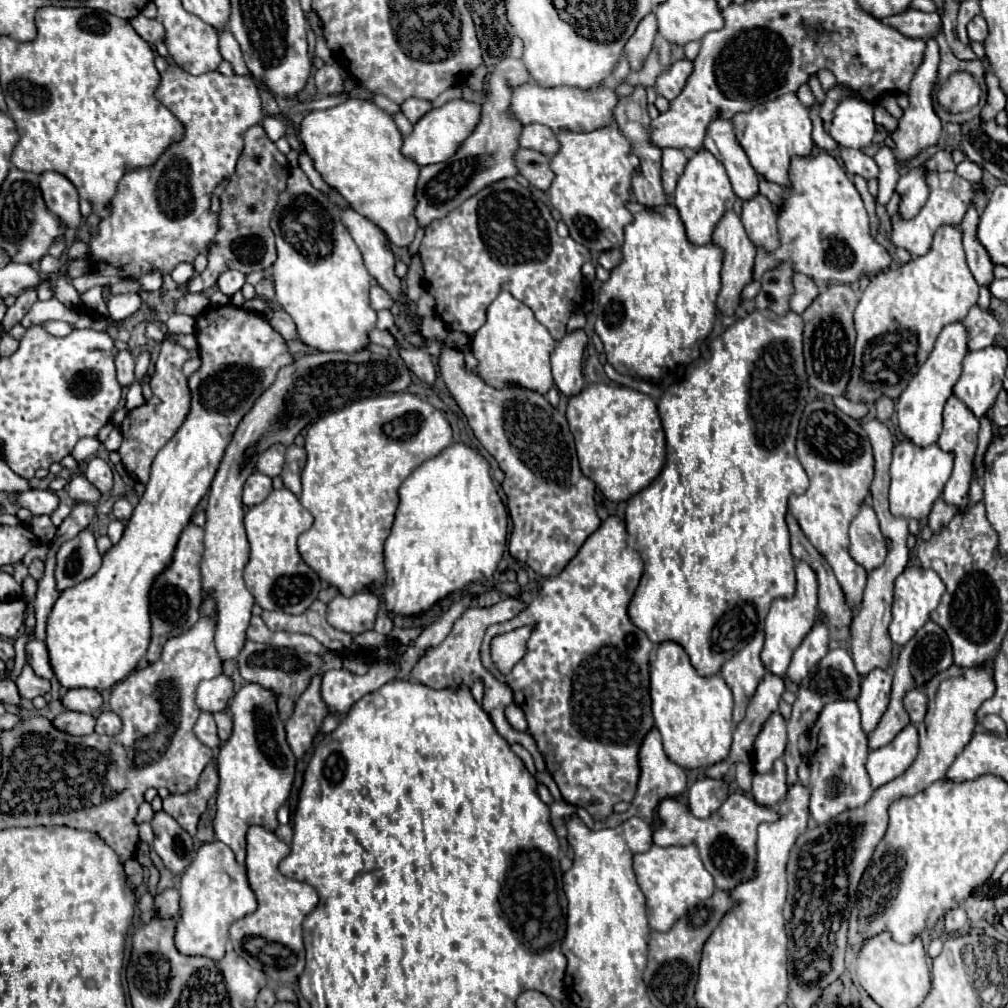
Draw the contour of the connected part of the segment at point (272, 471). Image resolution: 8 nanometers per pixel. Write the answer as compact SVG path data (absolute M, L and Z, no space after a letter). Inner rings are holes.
M271 446L269 450L265 450L257 462L257 472L273 478L279 476L283 470L283 462L285 462L285 446Z

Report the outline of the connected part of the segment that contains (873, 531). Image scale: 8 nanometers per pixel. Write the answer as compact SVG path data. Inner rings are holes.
M863 504L859 514L853 518L849 528L851 538L851 556L859 562L867 572L873 566L881 566L885 560L885 538L881 538L881 530L877 526L877 516L869 504Z

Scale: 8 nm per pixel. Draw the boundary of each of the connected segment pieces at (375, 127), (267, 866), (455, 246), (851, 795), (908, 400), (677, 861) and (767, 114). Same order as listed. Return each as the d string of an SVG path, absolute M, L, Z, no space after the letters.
M351 98L335 108L315 110L307 114L301 122L299 138L305 146L305 152L313 158L315 170L323 176L323 180L331 188L335 188L347 200L347 204L353 210L357 210L361 216L377 224L387 234L391 244L407 248L413 242L415 232L419 228L417 218L415 218L415 206L417 206L415 186L417 186L421 166L401 154L403 136L387 112L377 108L373 102Z
M261 826L249 828L246 835L245 867L249 886L257 896L259 908L253 914L233 922L229 928L229 934L233 934L235 952L253 968L263 970L269 980L281 984L295 984L305 968L301 922L319 900L313 886L299 880L289 880L277 870L279 860L283 860L289 852L289 844L281 842L273 832Z
M513 178L483 188L481 192L467 198L457 210L449 212L445 218L431 222L419 246L419 252L425 266L425 282L429 284L425 288L437 302L437 316L449 326L449 330L463 332L469 338L473 338L473 334L485 324L487 306L497 298L501 290L507 290L513 294L513 298L529 306L535 318L559 342L565 336L565 326L571 312L583 304L585 284L581 266L591 260L589 250L585 250L573 238L571 250L567 248L567 240L557 234L557 224L549 208L541 200L537 200L531 190L523 188Z
M839 700L831 702L823 708L817 722L809 730L811 752L809 752L809 768L811 768L811 796L809 810L817 824L825 824L837 814L865 806L871 798L873 788L865 770L867 762L867 734L861 730L861 716L857 702Z
M961 322L945 326L945 330L941 330L937 344L935 344L933 352L929 354L927 362L921 366L921 370L913 376L913 380L901 394L901 398L897 402L899 430L917 448L925 448L925 446L931 446L937 442L937 438L941 434L941 412L943 412L947 398L951 396L951 390L953 390L957 378L961 376L961 362L963 362L965 354L967 354L965 326L961 326Z
M651 844L647 852L633 856L633 870L639 888L647 898L649 926L657 932L667 932L677 922L677 918L685 914L685 910L697 906L705 898L711 898L715 892L713 876L705 870L695 846L661 848Z
M783 94L777 100L757 104L751 112L741 112L731 118L737 144L745 150L751 166L767 182L789 188L789 164L793 156L809 156L813 150L809 110L799 102L797 94Z

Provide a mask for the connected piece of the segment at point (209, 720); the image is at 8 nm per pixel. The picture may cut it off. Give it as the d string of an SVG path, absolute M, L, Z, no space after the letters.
M201 712L195 724L195 736L209 748L217 748L219 746L219 738L217 738L217 726L213 720L211 712Z

